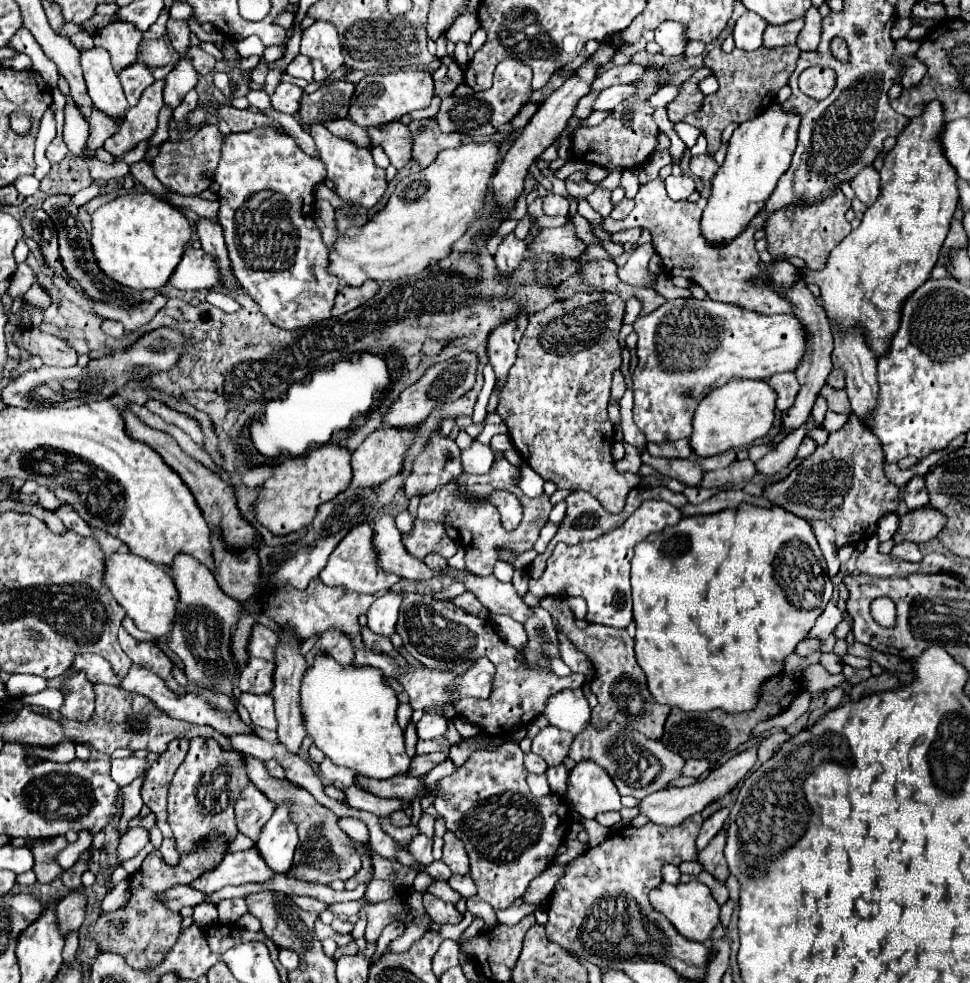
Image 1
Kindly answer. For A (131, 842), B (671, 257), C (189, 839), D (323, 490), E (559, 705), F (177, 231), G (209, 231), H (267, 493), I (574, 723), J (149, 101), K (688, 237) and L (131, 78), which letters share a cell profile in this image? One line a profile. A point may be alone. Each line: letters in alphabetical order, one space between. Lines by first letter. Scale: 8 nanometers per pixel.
A
B K
C
D H
E I
F
G
J
L

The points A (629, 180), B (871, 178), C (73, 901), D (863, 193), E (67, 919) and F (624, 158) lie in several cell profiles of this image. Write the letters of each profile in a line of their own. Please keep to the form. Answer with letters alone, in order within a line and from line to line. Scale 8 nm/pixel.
A
B D
C E
F

